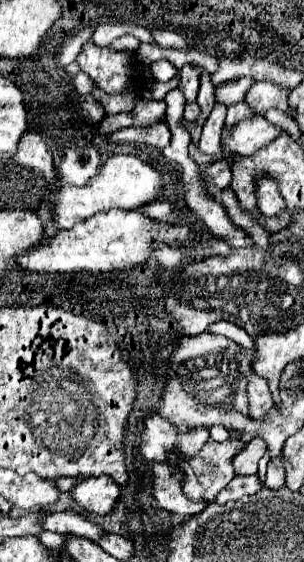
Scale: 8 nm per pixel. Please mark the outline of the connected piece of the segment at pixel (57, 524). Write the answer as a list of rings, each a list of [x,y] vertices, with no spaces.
[[[59,512],[59,514],[49,514],[49,518],[43,518],[41,522],[43,530],[51,530],[57,534],[77,534],[89,540],[97,540],[105,530],[99,528],[97,524],[89,522],[81,514],[75,512]]]

